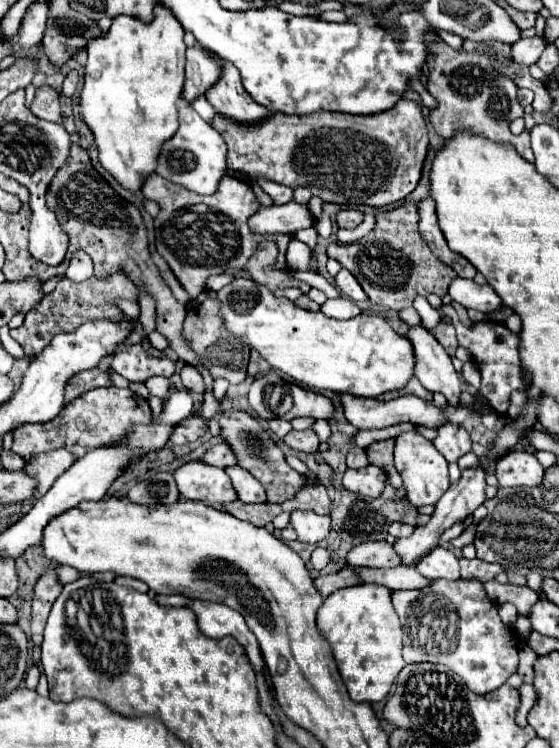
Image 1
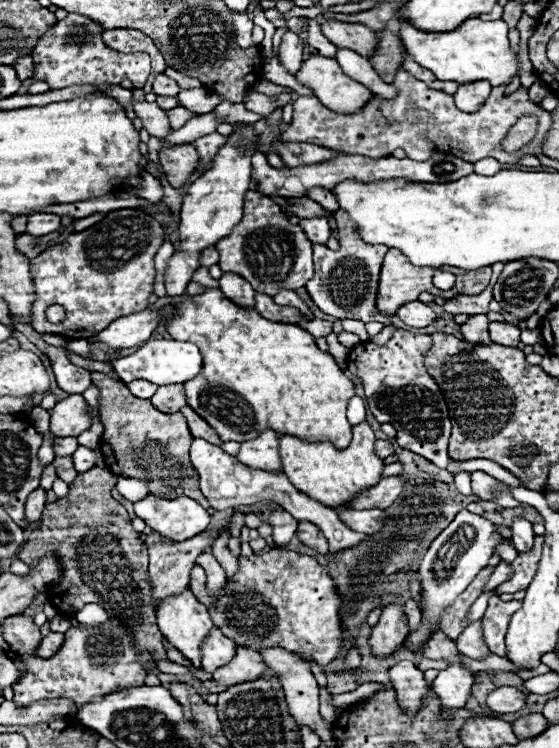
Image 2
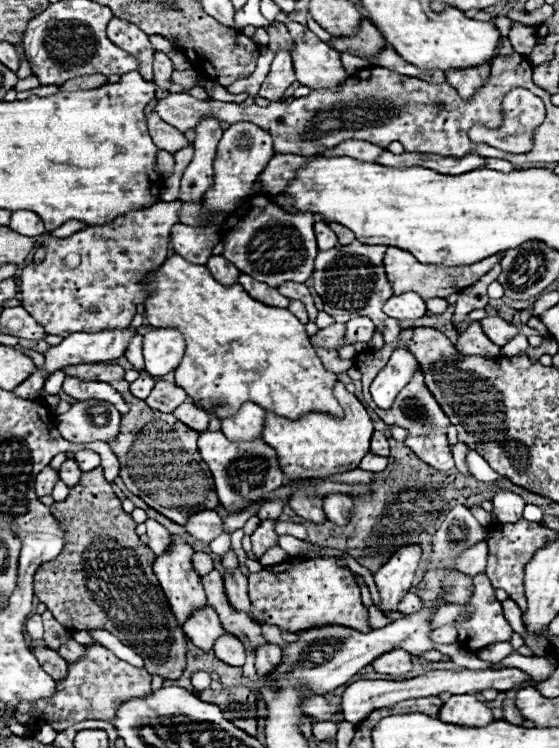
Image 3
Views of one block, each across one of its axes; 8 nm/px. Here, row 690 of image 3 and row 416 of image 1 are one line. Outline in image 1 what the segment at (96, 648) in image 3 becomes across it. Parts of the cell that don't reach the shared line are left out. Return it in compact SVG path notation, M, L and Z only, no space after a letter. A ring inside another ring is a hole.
M92 388L72 402L64 406L64 410L52 418L52 422L42 424L24 424L14 430L14 444L12 450L22 458L30 458L36 452L48 452L56 448L70 450L76 458L84 456L88 450L96 446L106 446L108 442L118 442L126 432L128 426L136 422L146 422L152 416L150 406L144 398L140 398L130 388Z

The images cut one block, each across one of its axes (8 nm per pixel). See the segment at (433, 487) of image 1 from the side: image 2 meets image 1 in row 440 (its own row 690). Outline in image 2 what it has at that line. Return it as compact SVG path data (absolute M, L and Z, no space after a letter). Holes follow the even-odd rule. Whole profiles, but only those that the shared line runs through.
M402 660L394 668L390 668L390 680L396 690L396 700L404 714L416 714L420 710L420 702L424 694L428 694L430 684L424 680L424 672L418 670L410 660Z

